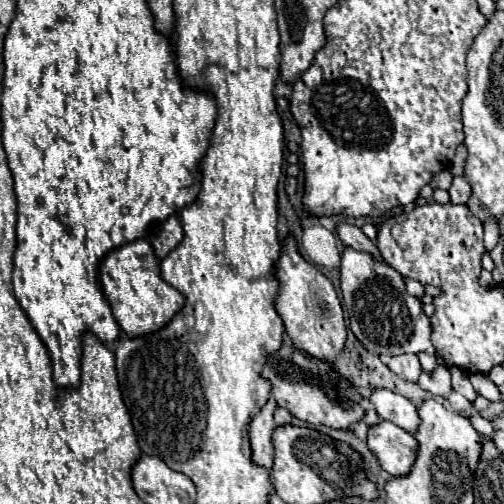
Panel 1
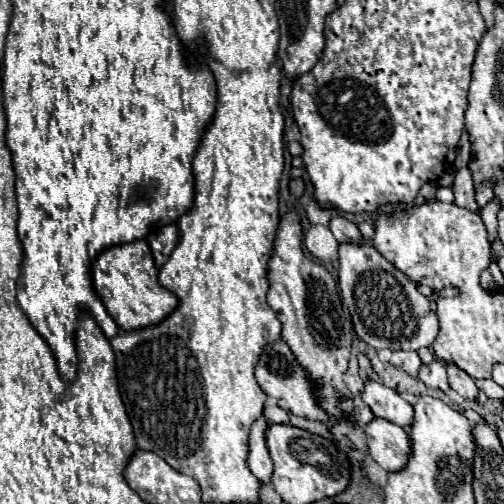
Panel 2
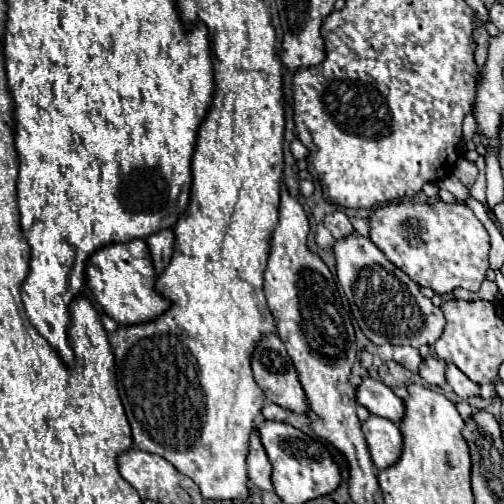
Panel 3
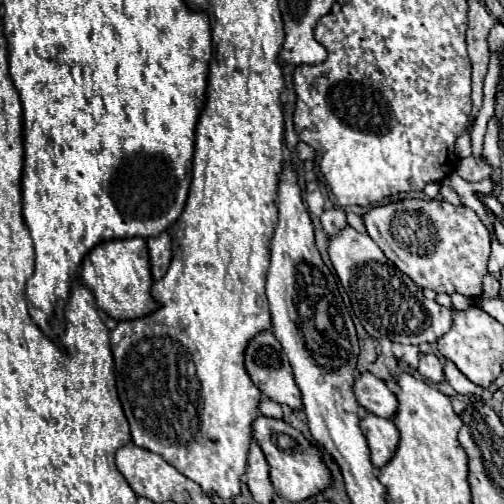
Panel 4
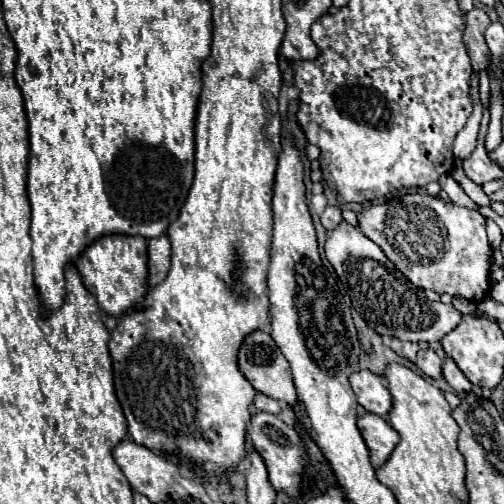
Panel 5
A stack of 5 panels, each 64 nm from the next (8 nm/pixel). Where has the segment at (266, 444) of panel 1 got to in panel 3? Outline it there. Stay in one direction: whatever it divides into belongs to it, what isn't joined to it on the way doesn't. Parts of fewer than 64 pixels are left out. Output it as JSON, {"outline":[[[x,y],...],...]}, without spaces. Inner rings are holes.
{"outline":[[[252,430],[250,434],[250,454],[248,454],[248,474],[250,474],[250,482],[254,488],[260,490],[270,490],[272,482],[270,482],[270,474],[272,474],[272,464],[266,456],[266,450],[260,442],[258,430]]]}

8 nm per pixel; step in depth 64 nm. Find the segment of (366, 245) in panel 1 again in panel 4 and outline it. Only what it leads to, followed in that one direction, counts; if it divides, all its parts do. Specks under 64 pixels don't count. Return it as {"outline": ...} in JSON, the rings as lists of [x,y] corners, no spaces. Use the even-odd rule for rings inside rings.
{"outline":[[[340,208],[324,210],[324,214],[320,216],[320,220],[322,220],[324,230],[326,230],[330,236],[336,236],[336,232],[340,232],[342,228],[348,226],[348,222],[346,222],[346,214],[344,214]]]}

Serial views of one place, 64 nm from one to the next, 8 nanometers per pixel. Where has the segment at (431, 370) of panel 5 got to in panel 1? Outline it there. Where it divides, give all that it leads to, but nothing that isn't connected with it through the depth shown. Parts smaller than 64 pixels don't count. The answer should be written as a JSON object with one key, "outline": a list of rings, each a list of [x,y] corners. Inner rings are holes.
{"outline":[[[438,364],[438,368],[430,374],[422,372],[420,378],[418,378],[418,386],[434,396],[442,396],[442,398],[448,398],[450,392],[452,392],[452,386],[450,386],[450,372],[444,364]]]}

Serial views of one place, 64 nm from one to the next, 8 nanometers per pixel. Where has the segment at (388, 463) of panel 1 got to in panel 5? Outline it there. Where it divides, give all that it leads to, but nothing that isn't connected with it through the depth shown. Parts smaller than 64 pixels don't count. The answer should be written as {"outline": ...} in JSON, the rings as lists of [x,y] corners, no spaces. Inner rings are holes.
{"outline":[[[366,414],[358,418],[358,428],[366,440],[366,446],[370,450],[370,462],[374,468],[380,468],[392,450],[396,448],[400,436],[398,432],[388,424],[386,418],[378,414]]]}

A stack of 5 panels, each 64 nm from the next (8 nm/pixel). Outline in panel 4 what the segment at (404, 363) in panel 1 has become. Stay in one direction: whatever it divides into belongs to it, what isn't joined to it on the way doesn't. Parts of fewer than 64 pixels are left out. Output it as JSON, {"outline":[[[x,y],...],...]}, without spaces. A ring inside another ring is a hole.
{"outline":[[[394,344],[394,356],[402,362],[406,362],[410,368],[418,368],[418,356],[420,350],[418,346],[404,346],[404,344]]]}

